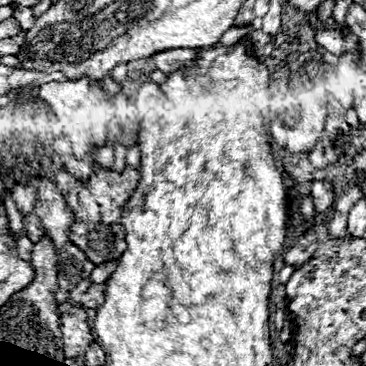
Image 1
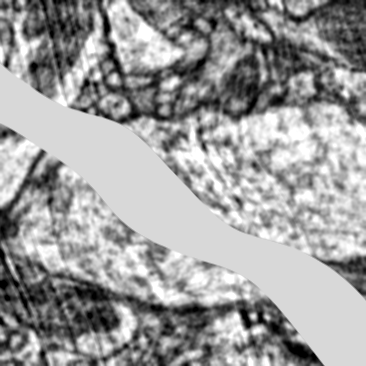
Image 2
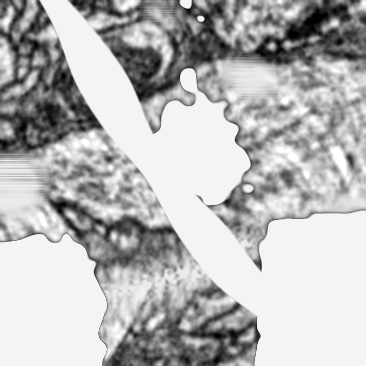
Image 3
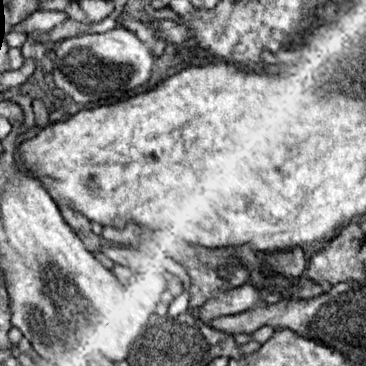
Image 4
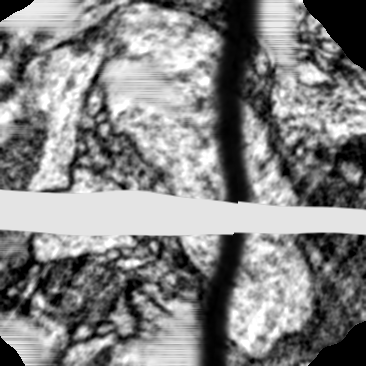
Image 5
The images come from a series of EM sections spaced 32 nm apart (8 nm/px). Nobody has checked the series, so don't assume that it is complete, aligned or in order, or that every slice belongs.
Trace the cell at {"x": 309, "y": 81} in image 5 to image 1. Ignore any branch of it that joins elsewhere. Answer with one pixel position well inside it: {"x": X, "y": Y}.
{"x": 357, "y": 219}

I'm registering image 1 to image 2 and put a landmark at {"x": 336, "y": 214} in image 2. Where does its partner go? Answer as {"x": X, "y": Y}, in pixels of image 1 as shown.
{"x": 221, "y": 353}

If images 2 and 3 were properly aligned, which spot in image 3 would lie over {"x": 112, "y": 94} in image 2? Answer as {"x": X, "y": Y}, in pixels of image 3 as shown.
{"x": 121, "y": 249}

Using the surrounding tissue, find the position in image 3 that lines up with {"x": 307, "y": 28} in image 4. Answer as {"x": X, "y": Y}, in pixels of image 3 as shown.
{"x": 316, "y": 16}

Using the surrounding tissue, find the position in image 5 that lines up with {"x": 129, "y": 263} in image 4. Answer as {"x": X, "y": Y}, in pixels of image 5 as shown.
{"x": 95, "y": 157}

